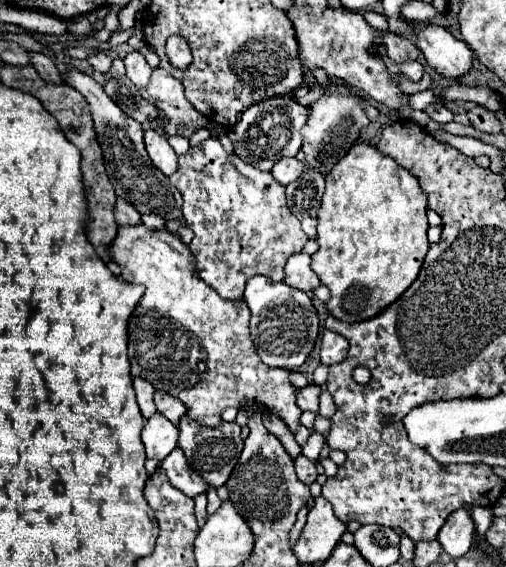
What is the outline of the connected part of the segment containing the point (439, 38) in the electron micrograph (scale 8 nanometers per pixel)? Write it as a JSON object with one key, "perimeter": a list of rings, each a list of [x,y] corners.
{"perimeter":[[[410,23],[412,37],[424,53],[426,63],[442,77],[460,77],[472,65],[472,51],[442,25]]]}

